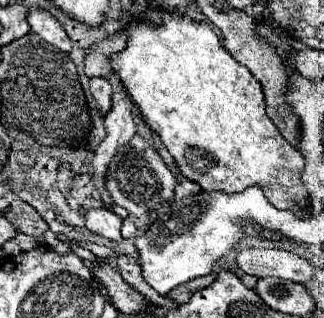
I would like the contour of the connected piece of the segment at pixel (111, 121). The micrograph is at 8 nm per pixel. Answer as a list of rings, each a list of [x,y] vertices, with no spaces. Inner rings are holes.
[[[117,90],[113,92],[113,106],[105,118],[105,126],[107,126],[107,136],[105,140],[97,146],[95,156],[93,156],[93,174],[91,174],[91,182],[95,186],[95,190],[101,194],[103,206],[107,210],[113,210],[113,200],[109,190],[105,190],[105,174],[109,168],[109,162],[113,160],[113,154],[117,154],[117,150],[129,142],[129,138],[135,136],[135,122],[133,122],[133,104],[127,96],[125,90]]]

